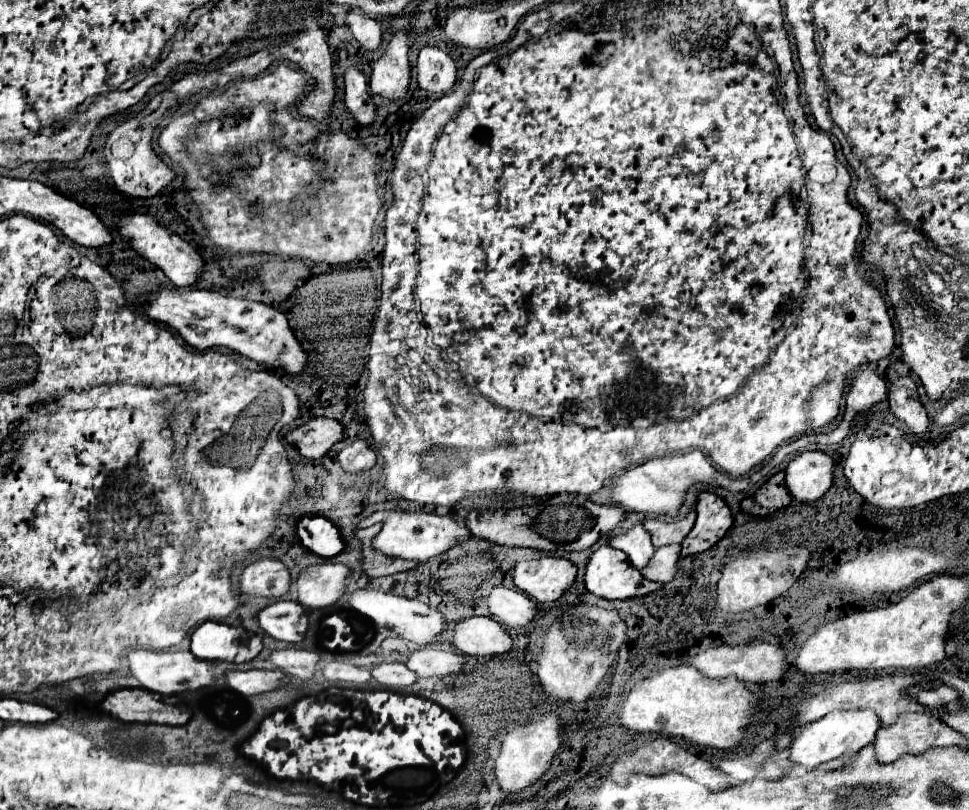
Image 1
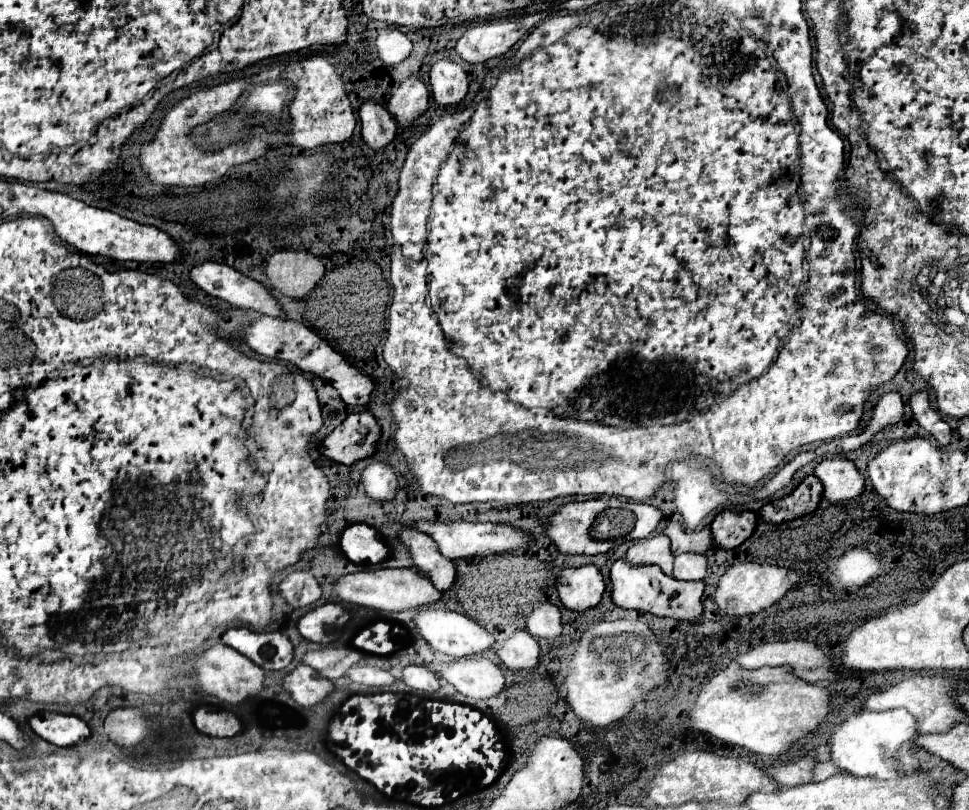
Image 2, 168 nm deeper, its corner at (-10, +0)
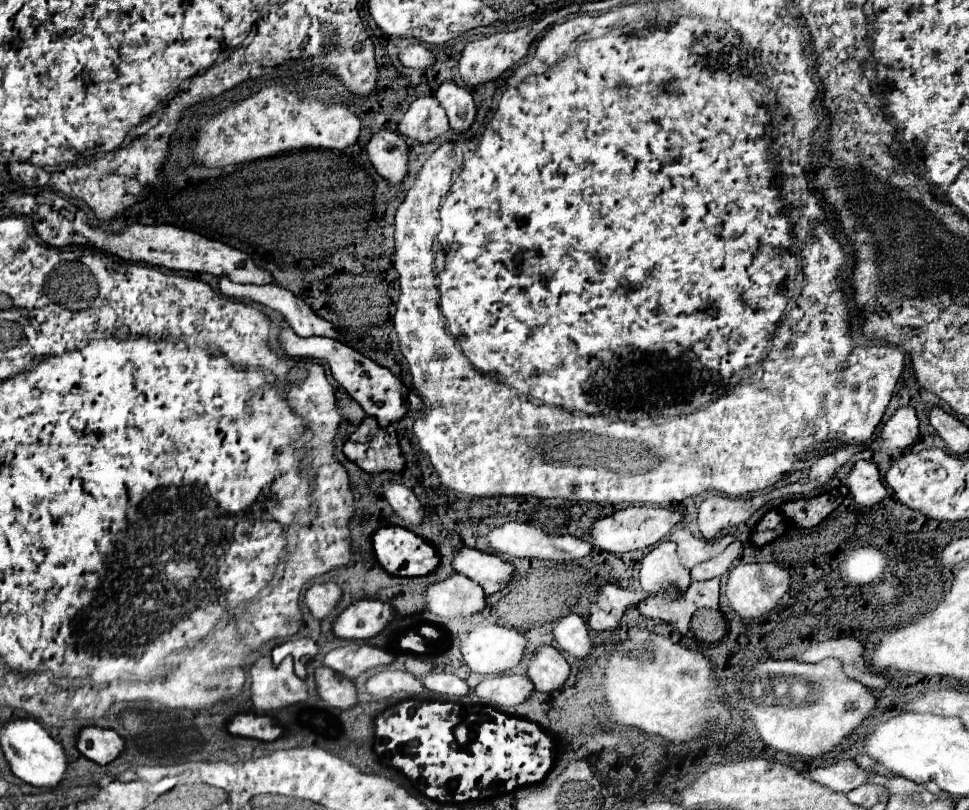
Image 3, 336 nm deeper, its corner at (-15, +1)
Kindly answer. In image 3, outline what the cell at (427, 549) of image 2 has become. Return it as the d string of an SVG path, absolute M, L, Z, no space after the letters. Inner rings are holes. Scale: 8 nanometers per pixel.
M462 547L454 553L452 567L456 573L464 573L468 579L478 583L488 595L500 591L514 569L508 561L470 547Z

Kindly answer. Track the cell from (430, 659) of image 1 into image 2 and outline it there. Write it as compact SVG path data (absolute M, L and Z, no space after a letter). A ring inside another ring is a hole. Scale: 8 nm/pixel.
M467 658L451 664L431 664L429 670L451 682L469 698L493 698L505 690L503 670L485 658Z

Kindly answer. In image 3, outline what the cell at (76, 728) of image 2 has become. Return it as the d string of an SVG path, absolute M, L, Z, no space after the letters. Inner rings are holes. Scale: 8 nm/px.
M82 727L76 733L76 747L84 757L92 759L98 765L106 765L120 755L124 741L114 729Z

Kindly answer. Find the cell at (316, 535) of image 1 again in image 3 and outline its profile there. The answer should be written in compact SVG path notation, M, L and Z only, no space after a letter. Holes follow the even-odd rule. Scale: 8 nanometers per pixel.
M380 527L372 533L370 543L380 567L392 575L428 575L438 565L434 547L404 527Z

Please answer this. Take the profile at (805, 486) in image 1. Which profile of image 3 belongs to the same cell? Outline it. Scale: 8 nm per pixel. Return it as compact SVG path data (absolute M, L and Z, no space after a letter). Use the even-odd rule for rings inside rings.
M856 461L844 485L848 487L848 495L860 505L874 505L886 497L878 467L872 461Z

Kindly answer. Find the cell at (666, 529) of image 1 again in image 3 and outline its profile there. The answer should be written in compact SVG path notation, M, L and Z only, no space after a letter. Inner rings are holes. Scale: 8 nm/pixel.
M676 529L670 533L670 539L678 543L678 555L682 559L684 567L694 567L696 563L702 563L706 559L716 557L720 551L726 549L726 545L730 545L734 541L734 537L724 535L724 537L716 537L716 539L698 539L694 537L688 529Z

